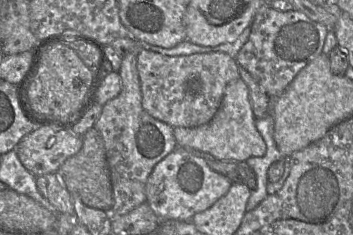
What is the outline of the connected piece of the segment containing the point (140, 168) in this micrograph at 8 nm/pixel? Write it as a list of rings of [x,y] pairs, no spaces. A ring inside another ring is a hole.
[[[138,43],[135,52],[122,57],[119,70],[120,93],[102,105],[102,112],[94,127],[102,136],[113,191],[112,216],[122,216],[146,201],[146,182],[155,165],[178,146],[173,127],[150,116],[142,106],[142,93],[137,70],[137,56],[142,50]]]

